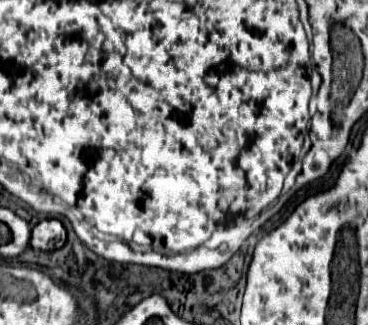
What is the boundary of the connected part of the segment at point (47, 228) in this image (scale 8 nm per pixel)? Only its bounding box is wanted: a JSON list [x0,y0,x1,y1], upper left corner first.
[29,219,67,251]

